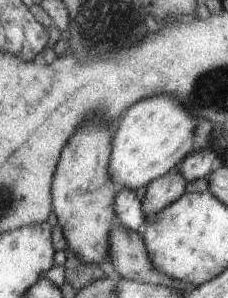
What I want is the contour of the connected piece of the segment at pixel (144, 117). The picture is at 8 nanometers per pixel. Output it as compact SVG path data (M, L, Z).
M163 95L135 103L133 107L129 107L129 111L125 111L125 115L121 115L119 123L111 127L107 175L113 185L121 187L113 203L117 213L117 227L123 227L127 233L141 233L145 217L135 191L149 187L153 179L165 175L171 167L175 167L175 163L191 151L191 137L193 119L177 101Z

